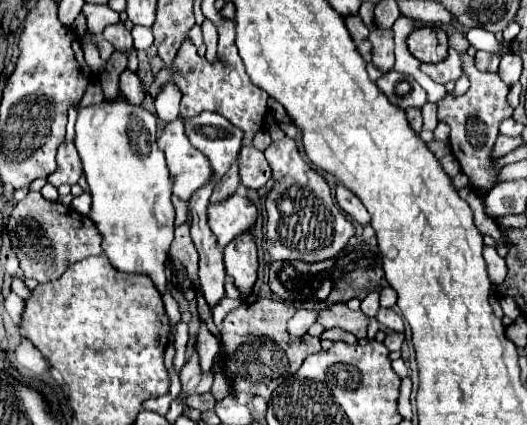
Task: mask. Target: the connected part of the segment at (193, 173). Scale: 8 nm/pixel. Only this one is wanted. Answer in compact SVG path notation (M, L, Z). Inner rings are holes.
M180 118L166 124L158 136L158 148L166 154L168 168L174 174L174 196L180 200L188 202L198 188L212 182L214 170L208 158L190 144Z

